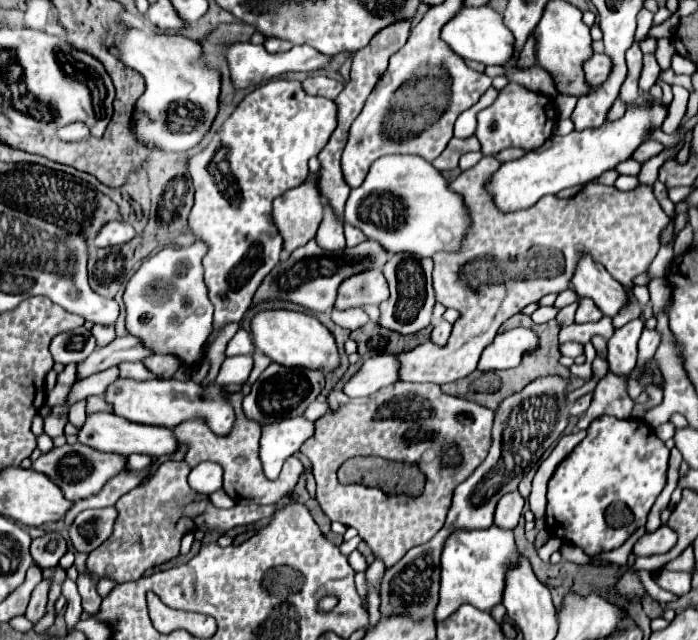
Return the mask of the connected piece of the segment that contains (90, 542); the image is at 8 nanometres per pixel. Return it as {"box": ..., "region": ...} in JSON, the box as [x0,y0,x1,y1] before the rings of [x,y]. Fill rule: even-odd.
{"box":[69,508,115,554],"region":[[[95,508],[95,510],[83,510],[73,526],[69,528],[69,538],[73,542],[73,548],[77,552],[89,554],[95,548],[99,548],[113,532],[115,522],[115,508]]]}

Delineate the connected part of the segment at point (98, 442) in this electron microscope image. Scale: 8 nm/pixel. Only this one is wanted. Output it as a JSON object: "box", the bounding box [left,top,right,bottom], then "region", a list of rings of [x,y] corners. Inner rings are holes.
{"box":[79,412,179,458],"region":[[[97,412],[87,416],[85,426],[79,430],[79,442],[85,446],[91,446],[101,452],[111,452],[111,454],[147,454],[151,458],[161,458],[167,454],[175,454],[179,450],[179,440],[175,438],[173,430],[159,428],[159,426],[145,426],[145,424],[135,424],[129,422],[117,414],[107,414],[107,412]]]}

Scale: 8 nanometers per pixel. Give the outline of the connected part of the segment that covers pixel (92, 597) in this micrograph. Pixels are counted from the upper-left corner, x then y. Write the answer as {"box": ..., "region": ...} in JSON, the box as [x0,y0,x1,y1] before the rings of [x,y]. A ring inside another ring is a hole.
{"box":[77,574,103,616],"region":[[[81,574],[77,578],[77,586],[79,586],[79,594],[81,594],[81,600],[83,600],[83,610],[89,614],[89,616],[95,616],[103,598],[99,596],[97,592],[97,582],[91,574]]]}

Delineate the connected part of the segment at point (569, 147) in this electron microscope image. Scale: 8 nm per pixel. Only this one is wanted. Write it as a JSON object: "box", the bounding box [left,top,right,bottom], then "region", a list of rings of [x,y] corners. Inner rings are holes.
{"box":[491,100,669,210],"region":[[[635,100],[627,106],[619,120],[607,120],[599,128],[571,132],[567,136],[551,136],[541,148],[527,152],[523,158],[505,162],[491,178],[491,194],[499,210],[521,210],[533,206],[547,194],[557,194],[565,188],[585,186],[589,180],[599,178],[605,170],[629,160],[637,146],[649,140],[655,128],[661,128],[669,108],[661,100]]]}

